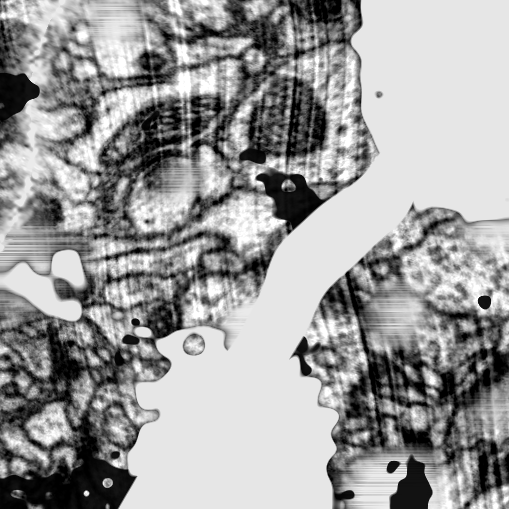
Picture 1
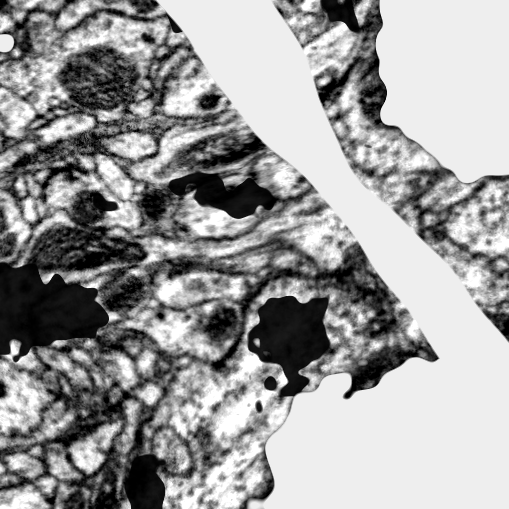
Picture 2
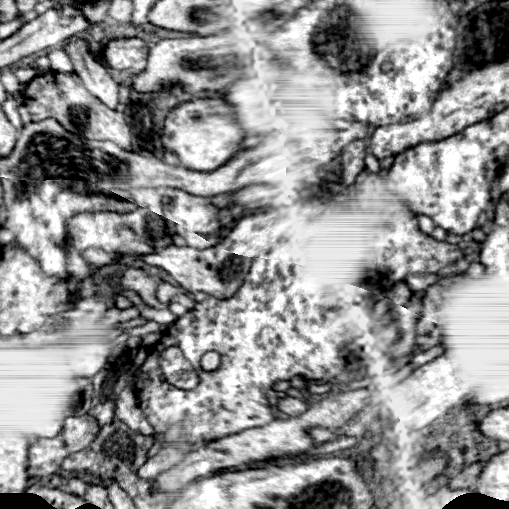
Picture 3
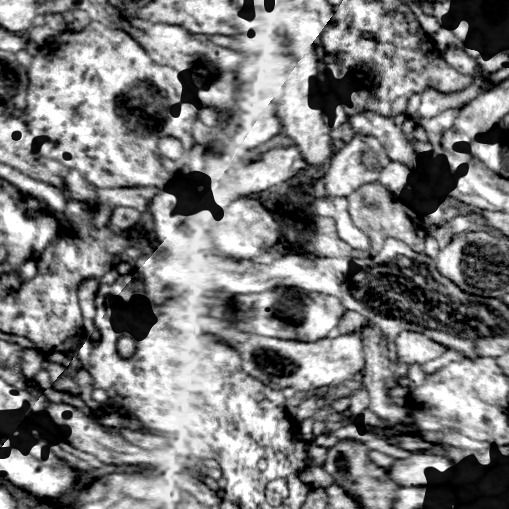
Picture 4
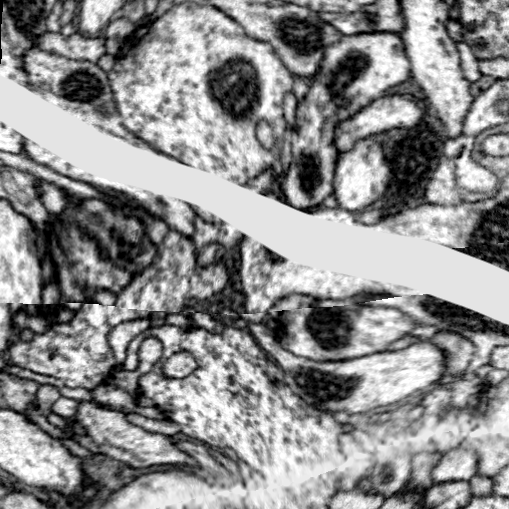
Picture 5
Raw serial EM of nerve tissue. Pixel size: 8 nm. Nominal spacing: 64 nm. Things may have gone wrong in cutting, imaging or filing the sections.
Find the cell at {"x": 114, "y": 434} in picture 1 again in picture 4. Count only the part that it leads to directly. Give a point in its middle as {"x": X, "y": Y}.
{"x": 275, "y": 492}

